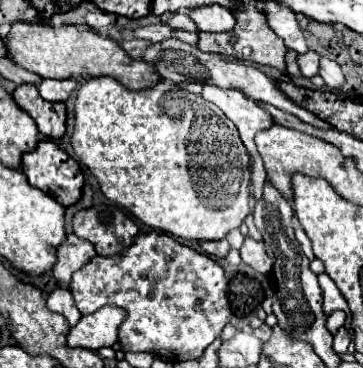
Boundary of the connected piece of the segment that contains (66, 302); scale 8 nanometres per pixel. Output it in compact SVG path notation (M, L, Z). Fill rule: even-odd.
M56 289L56 291L52 291L52 293L48 295L46 301L48 301L48 309L54 311L54 313L64 315L70 325L76 325L78 319L82 317L80 311L76 309L76 303L74 303L74 299L72 299L70 289Z

